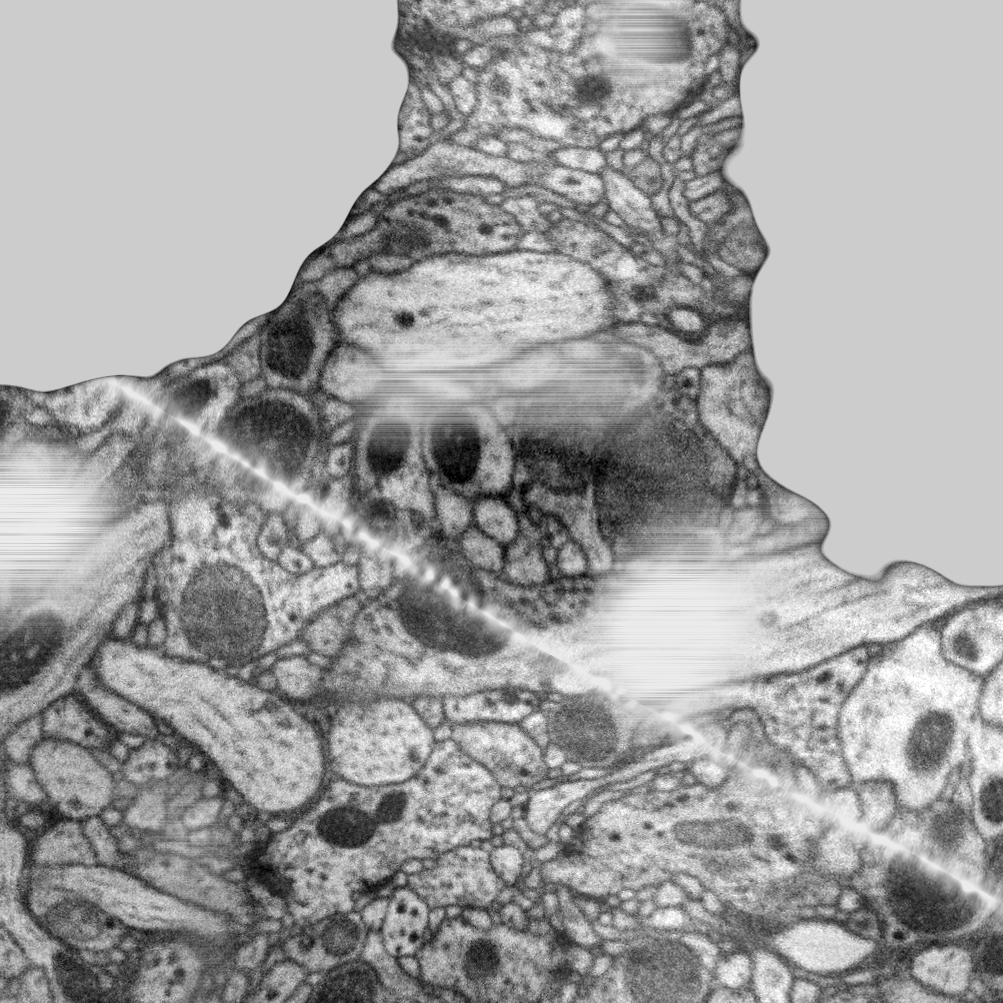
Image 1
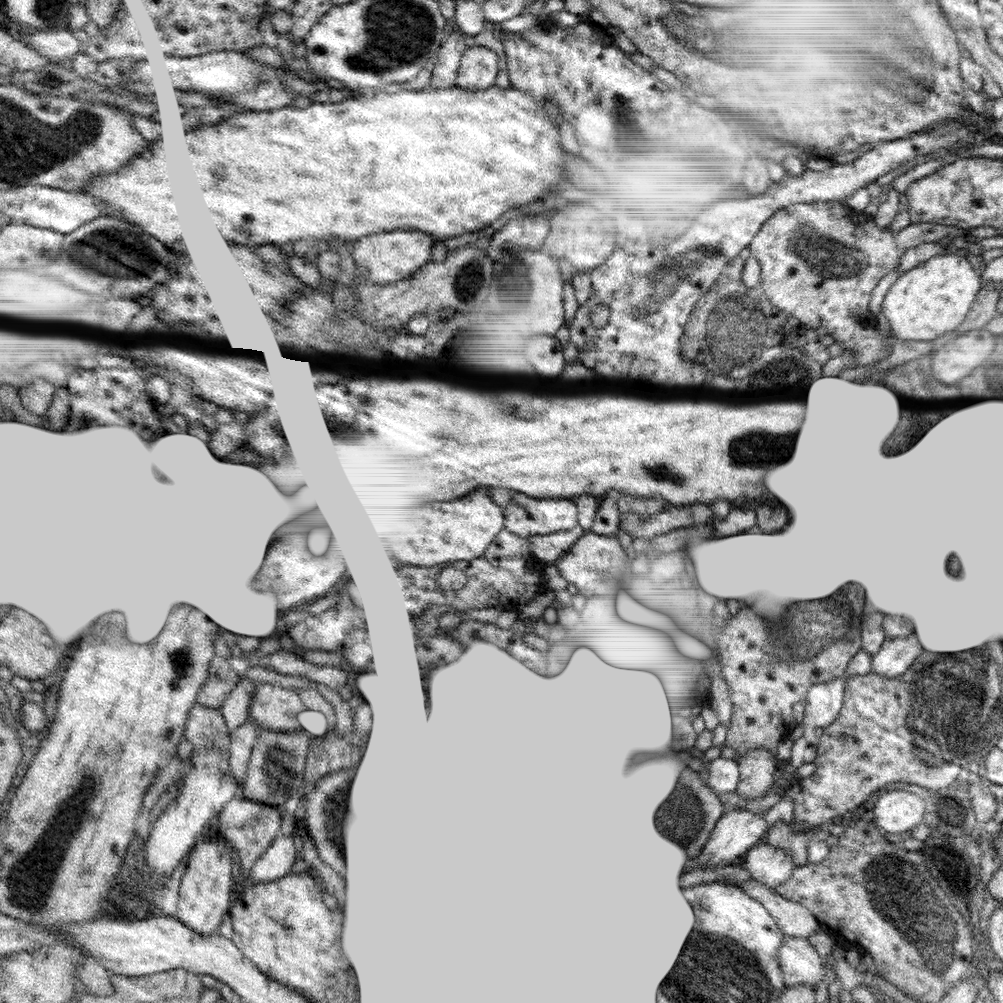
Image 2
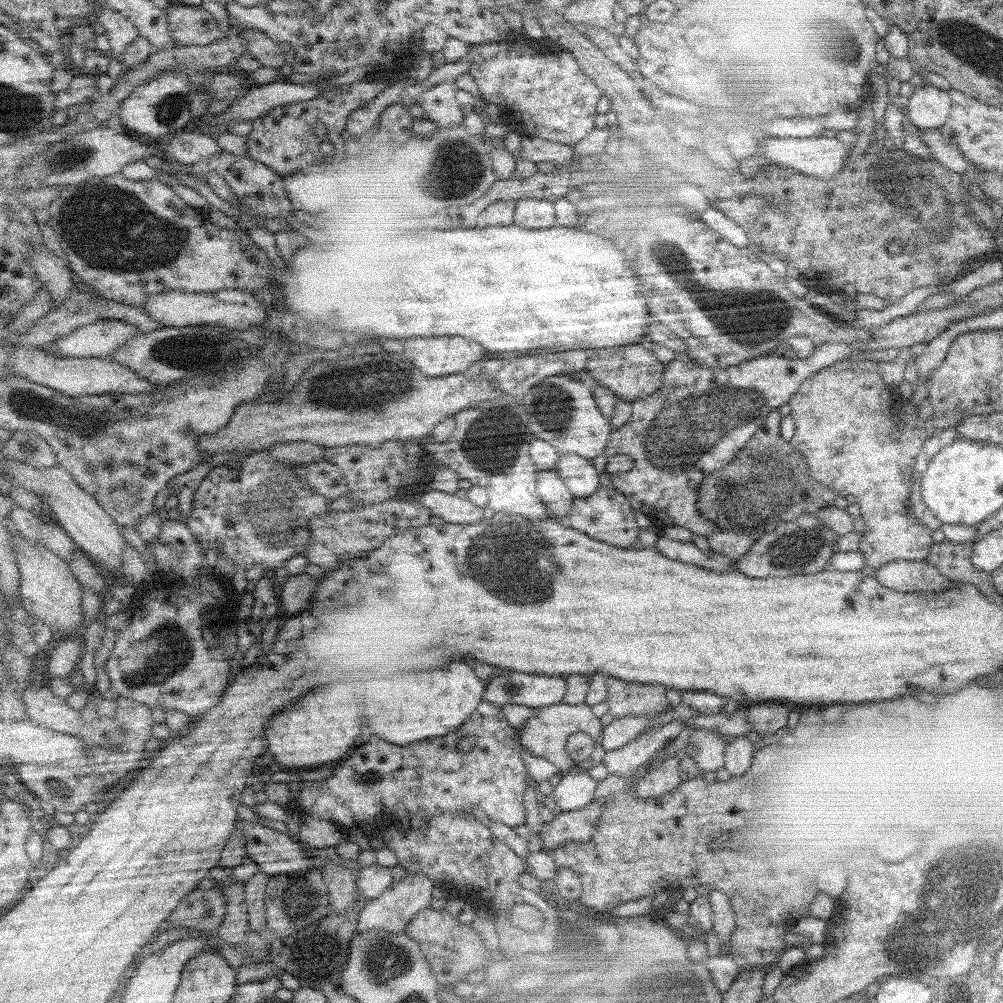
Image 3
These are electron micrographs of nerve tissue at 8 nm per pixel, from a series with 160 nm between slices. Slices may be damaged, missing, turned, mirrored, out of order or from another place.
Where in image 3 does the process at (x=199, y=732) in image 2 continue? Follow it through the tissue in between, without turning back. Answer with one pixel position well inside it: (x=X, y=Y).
(x=234, y=931)

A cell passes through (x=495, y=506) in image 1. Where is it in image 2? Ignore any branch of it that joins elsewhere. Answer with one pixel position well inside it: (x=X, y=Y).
(x=547, y=355)

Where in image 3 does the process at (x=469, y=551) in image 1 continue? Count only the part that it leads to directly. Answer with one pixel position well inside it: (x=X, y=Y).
(x=560, y=499)

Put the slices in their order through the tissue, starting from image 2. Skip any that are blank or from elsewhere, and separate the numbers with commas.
2, 3, 1

